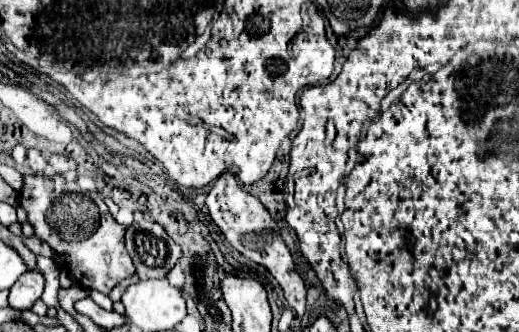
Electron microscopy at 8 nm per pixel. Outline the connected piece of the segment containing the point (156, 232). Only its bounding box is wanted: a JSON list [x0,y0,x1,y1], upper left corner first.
[125,212,181,280]

